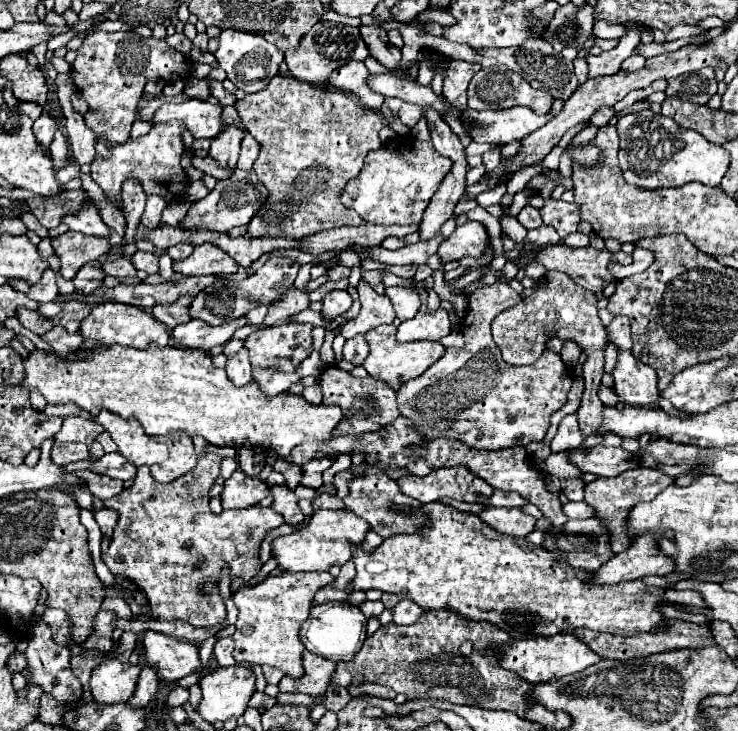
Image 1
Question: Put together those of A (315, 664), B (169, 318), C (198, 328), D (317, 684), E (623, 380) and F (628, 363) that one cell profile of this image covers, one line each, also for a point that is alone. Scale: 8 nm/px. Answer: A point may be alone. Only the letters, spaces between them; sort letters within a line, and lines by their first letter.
A D
B
C
E F

